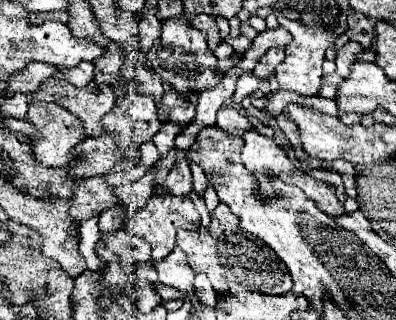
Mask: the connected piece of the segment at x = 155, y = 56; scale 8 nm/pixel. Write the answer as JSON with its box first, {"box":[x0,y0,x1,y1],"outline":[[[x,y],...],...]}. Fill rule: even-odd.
{"box":[148,17,222,93],"outline":[[[186,17],[162,21],[160,37],[150,47],[148,61],[152,63],[152,69],[156,71],[156,75],[162,77],[166,83],[170,83],[180,93],[206,91],[206,89],[216,87],[222,79],[222,75],[216,71],[218,59],[206,45],[206,33],[194,29]]]}

